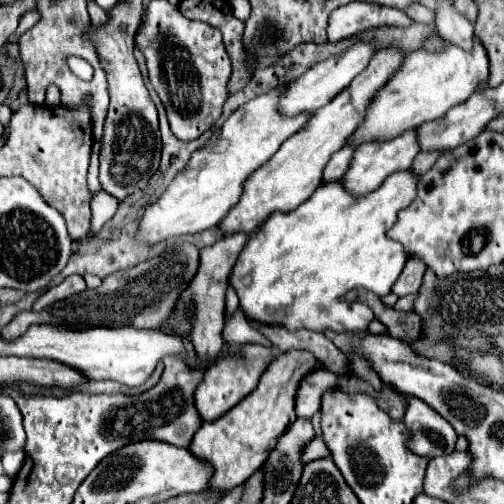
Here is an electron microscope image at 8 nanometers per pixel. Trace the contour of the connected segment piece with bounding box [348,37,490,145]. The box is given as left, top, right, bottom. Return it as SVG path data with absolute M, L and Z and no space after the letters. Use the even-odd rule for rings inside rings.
M474 37L474 45L470 51L454 43L446 43L442 51L418 49L408 53L402 69L378 91L366 111L364 123L356 129L348 143L362 145L366 141L392 139L394 135L414 129L420 123L440 119L448 109L464 103L480 83L488 81L488 65L488 53L484 45L480 45L478 37Z

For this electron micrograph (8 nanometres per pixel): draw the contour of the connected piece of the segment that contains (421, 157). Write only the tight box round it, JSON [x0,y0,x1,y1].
[412,151,442,175]

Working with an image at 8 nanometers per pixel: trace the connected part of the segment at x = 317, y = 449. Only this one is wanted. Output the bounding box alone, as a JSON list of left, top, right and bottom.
[300,437,330,463]

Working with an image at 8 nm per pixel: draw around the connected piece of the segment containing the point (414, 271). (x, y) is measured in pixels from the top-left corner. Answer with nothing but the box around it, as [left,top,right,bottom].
[392,259,424,297]

